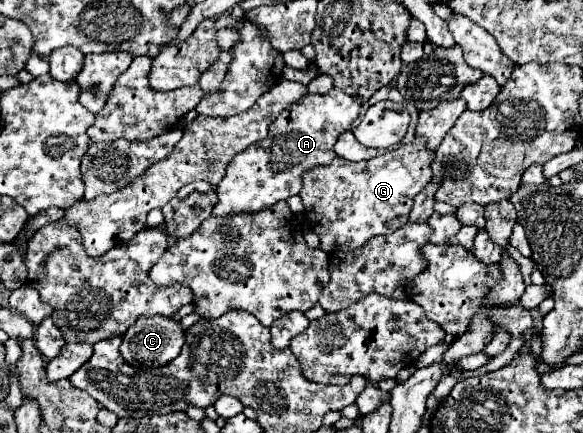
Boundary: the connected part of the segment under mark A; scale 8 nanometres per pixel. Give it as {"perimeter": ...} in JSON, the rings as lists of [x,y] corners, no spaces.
{"perimeter":[[[333,89],[327,95],[305,95],[289,109],[281,111],[269,127],[269,135],[245,151],[237,153],[229,163],[225,177],[217,187],[217,205],[213,217],[229,217],[235,213],[259,213],[269,209],[281,199],[297,195],[301,191],[301,173],[307,169],[329,165],[337,155],[333,145],[341,133],[351,129],[361,105],[341,89]]]}

